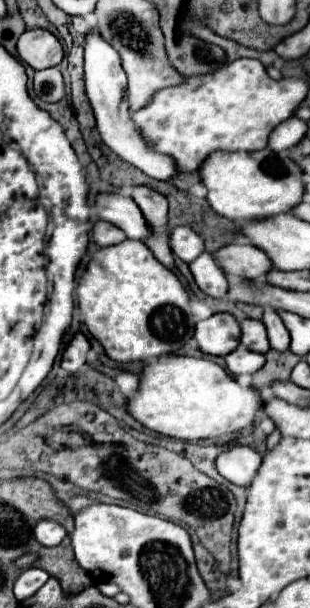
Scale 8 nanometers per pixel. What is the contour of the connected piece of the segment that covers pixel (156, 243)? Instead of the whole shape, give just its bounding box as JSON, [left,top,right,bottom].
[132,187,174,269]

